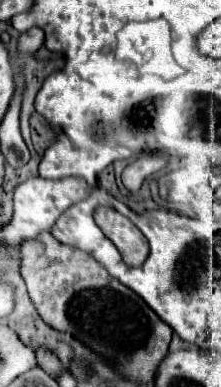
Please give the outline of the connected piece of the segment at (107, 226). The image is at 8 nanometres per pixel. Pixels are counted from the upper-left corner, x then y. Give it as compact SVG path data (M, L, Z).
M98 207L94 211L94 221L102 229L102 233L116 245L126 265L138 267L146 261L148 241L140 233L140 229L130 223L130 219L126 219L112 207Z

